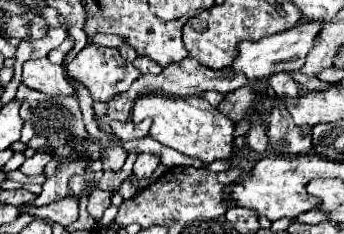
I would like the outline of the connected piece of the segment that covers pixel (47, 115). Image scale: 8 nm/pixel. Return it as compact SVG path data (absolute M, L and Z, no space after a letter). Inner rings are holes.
M26 85L18 87L16 99L22 103L20 105L20 117L24 117L24 123L34 123L34 131L36 135L44 135L48 139L48 147L52 147L54 155L48 161L44 175L52 177L54 173L58 173L58 167L62 163L70 163L70 161L78 161L78 159L86 159L86 151L78 149L76 143L84 143L88 141L88 133L82 121L82 113L78 107L78 97L76 95L68 95L68 97L48 97L46 93L38 93L36 89L30 89Z

